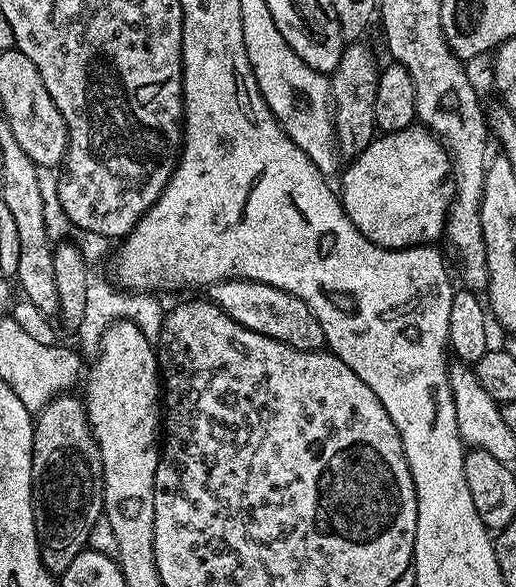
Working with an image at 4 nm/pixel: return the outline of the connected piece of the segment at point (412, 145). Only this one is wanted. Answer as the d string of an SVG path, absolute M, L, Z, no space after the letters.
M412 127L410 129L402 129L396 133L385 133L376 136L375 140L369 143L369 147L365 147L365 151L361 151L359 157L354 158L350 162L351 165L347 170L344 168L343 173L343 189L341 188L341 200L343 210L349 215L349 219L353 223L353 227L357 227L357 231L361 231L361 235L365 235L375 245L380 245L382 249L410 249L412 245L421 245L424 242L435 243L444 236L445 226L447 223L447 213L451 210L451 198L453 196L453 166L451 164L451 155L443 147L443 142L426 127Z

